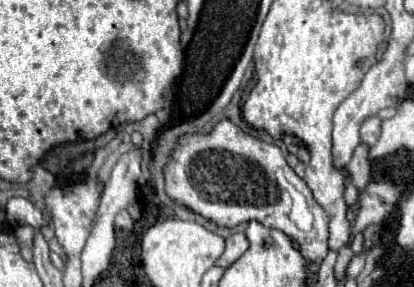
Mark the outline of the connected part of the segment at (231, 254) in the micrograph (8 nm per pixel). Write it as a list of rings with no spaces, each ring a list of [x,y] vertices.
[[[234,233],[226,239],[226,251],[222,253],[222,257],[216,261],[216,265],[220,267],[228,267],[232,265],[244,251],[248,249],[248,239],[244,233]]]

